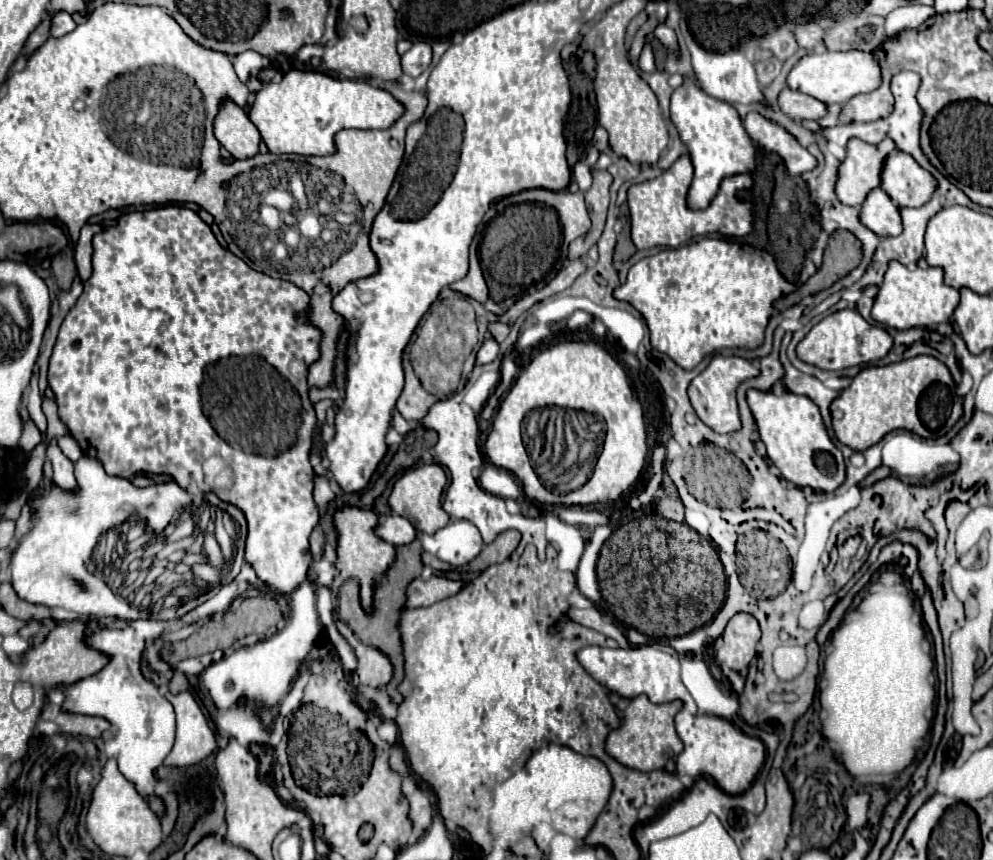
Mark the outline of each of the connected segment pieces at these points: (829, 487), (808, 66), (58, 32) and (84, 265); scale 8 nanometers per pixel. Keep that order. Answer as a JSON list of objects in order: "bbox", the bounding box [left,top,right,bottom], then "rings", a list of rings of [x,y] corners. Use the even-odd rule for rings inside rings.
[{"bbox":[748,391,846,493],"rings":[[[748,391],[748,405],[752,409],[760,439],[766,445],[768,451],[768,459],[780,469],[782,479],[792,485],[792,487],[812,487],[814,491],[822,491],[822,493],[832,493],[834,489],[838,489],[844,479],[846,479],[846,465],[842,459],[842,451],[830,441],[828,431],[822,423],[822,417],[818,413],[818,407],[804,395],[796,395],[790,391],[784,391],[782,395],[774,395],[770,391]]]},{"bbox":[788,51,882,105],"rings":[[[844,51],[844,53],[812,53],[802,57],[794,69],[788,75],[788,87],[806,95],[812,95],[828,105],[832,103],[846,103],[848,99],[860,95],[860,93],[870,93],[878,89],[882,83],[882,73],[876,57],[866,51]]]},{"bbox":[52,13,76,37],"rings":[[[56,13],[52,19],[52,37],[64,37],[66,33],[74,31],[76,23],[72,21],[72,17],[68,13]]]},{"bbox":[74,223,104,281],"rings":[[[86,223],[80,231],[80,239],[78,239],[78,245],[76,245],[76,251],[74,251],[74,257],[76,257],[76,267],[78,267],[78,273],[80,277],[86,281],[92,273],[92,237],[96,233],[104,231],[104,225],[98,225],[98,223]]]}]

